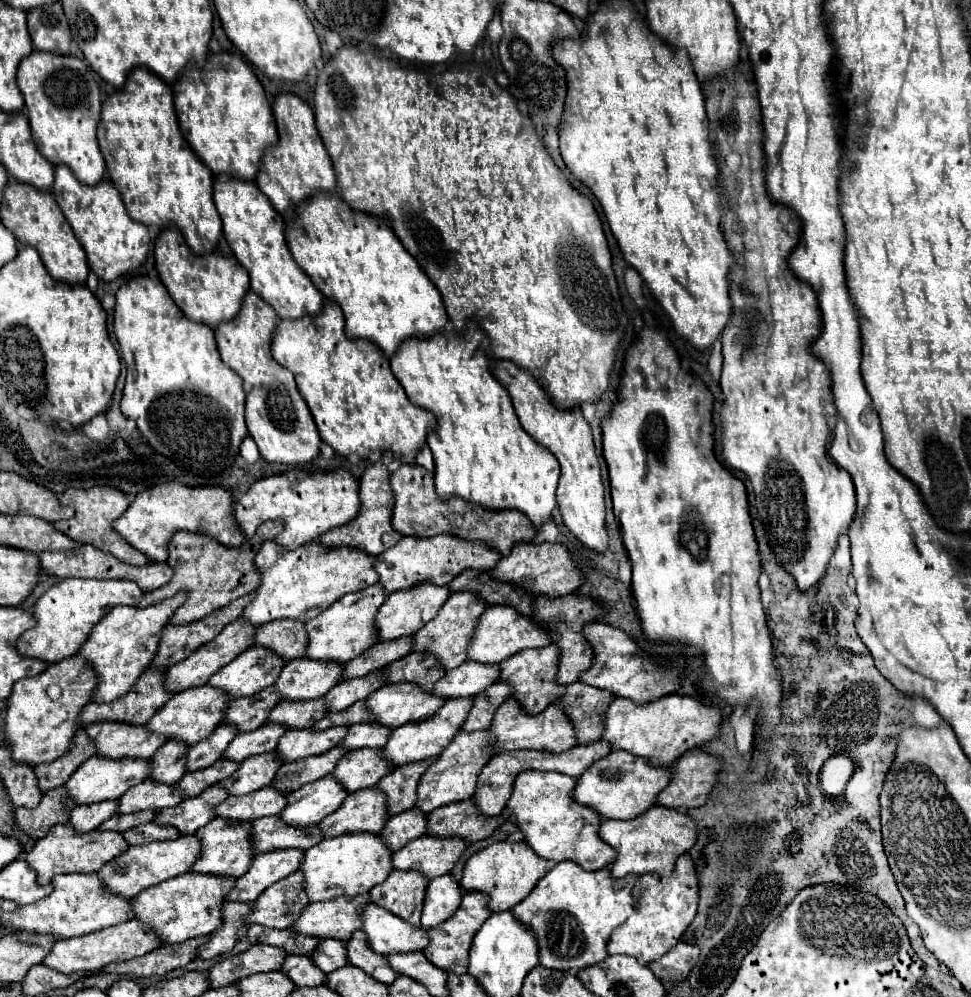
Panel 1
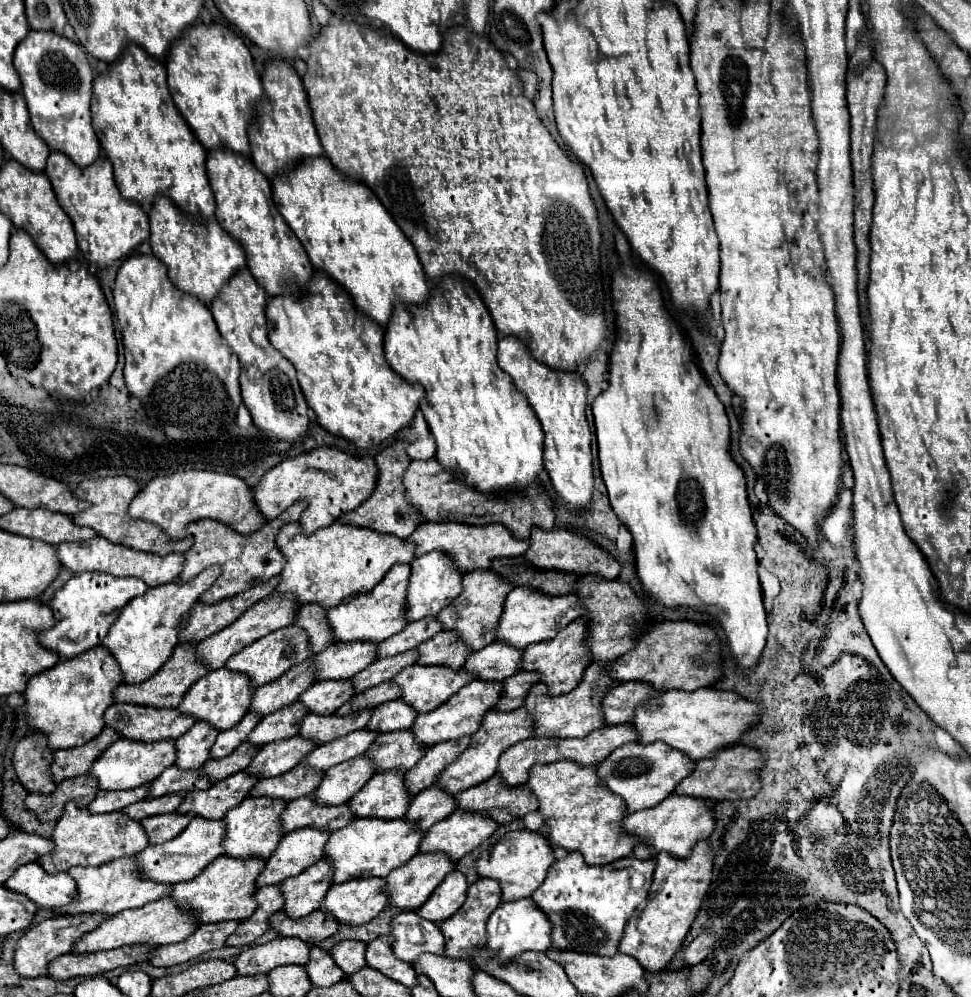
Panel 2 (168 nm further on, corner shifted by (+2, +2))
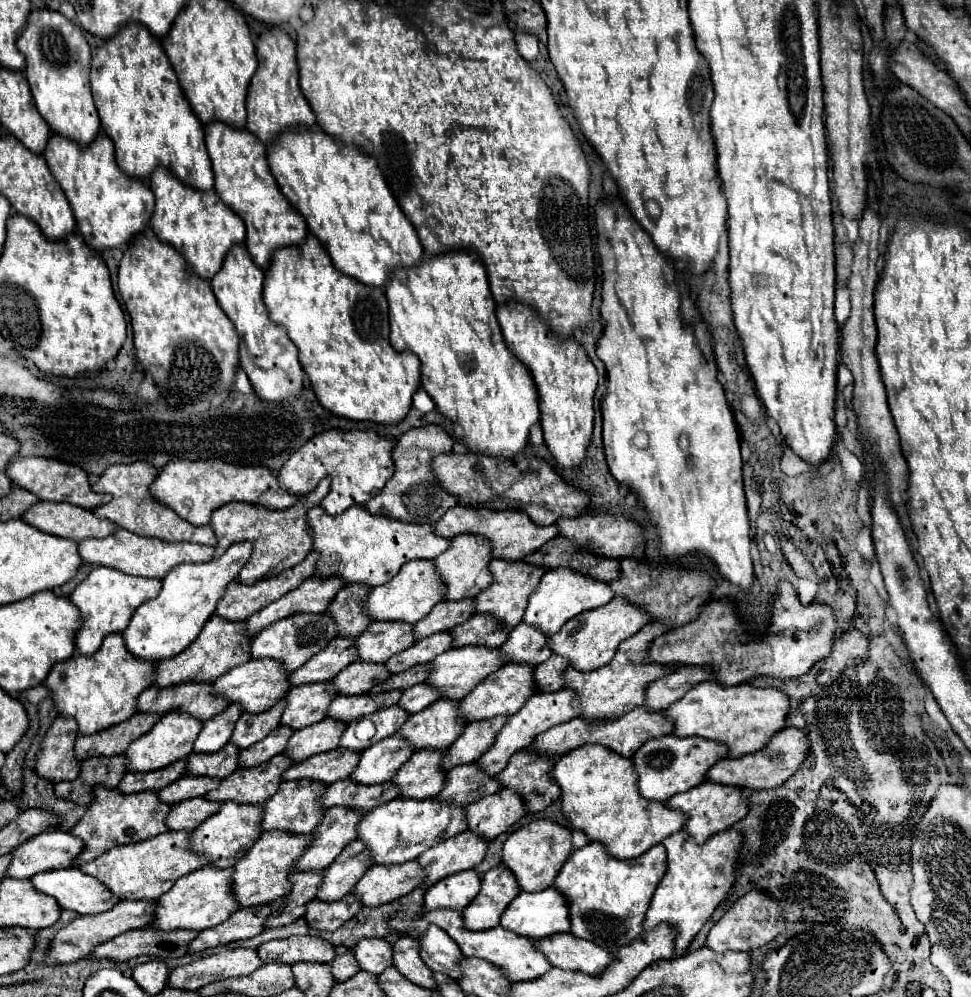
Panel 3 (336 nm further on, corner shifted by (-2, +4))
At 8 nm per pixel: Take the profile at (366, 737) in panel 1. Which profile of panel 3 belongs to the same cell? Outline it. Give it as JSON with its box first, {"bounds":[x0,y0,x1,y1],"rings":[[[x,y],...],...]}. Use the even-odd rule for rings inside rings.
{"bounds":[398,682,438,714],"rings":[[[422,682],[422,684],[414,684],[412,688],[404,690],[398,706],[402,706],[408,714],[416,714],[436,700],[438,700],[438,690],[430,690],[430,686]]]}

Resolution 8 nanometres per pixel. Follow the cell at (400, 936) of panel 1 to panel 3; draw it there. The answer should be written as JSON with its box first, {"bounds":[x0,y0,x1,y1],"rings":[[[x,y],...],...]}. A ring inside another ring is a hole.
{"bounds":[420,926,464,978],"rings":[[[430,926],[426,934],[420,938],[422,944],[422,960],[428,968],[434,972],[444,972],[450,978],[458,978],[458,958],[464,958],[464,954],[458,950],[458,944],[448,938],[448,934],[438,928]]]}

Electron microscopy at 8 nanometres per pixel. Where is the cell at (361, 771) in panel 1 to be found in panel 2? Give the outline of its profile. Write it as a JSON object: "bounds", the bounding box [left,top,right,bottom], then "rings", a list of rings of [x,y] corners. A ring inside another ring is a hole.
{"bounds":[364,730,424,772],"rings":[[[410,730],[380,734],[374,744],[364,752],[364,758],[374,764],[376,772],[410,770],[420,758],[424,748],[412,738]]]}

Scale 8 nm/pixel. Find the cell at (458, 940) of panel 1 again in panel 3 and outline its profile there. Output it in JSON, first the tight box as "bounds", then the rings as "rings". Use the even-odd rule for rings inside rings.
{"bounds":[464,866,520,930],"rings":[[[506,866],[490,868],[482,878],[482,890],[464,910],[464,924],[468,930],[490,930],[500,924],[500,916],[512,898],[520,892],[518,880]]]}

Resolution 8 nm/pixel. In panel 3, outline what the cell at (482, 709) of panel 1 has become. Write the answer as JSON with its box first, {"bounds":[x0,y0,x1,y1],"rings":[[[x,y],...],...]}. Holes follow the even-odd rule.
{"bounds":[536,654,570,692],"rings":[[[552,654],[546,662],[536,666],[536,688],[538,692],[556,692],[564,688],[566,684],[562,682],[562,670],[566,670],[570,662],[566,658],[558,658],[558,654]]]}

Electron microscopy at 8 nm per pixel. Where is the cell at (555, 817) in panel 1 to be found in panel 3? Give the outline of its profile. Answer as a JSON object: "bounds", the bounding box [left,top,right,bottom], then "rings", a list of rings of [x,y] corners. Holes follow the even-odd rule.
{"bounds":[552,744,682,858],"rings":[[[588,744],[578,746],[572,752],[560,756],[560,760],[552,768],[552,778],[562,788],[562,810],[566,818],[572,822],[572,828],[584,830],[592,842],[600,842],[606,846],[608,854],[614,858],[634,858],[650,850],[652,846],[660,844],[666,836],[682,830],[682,818],[680,810],[666,810],[666,802],[648,802],[638,794],[638,774],[634,774],[634,764],[630,758],[622,758],[614,750],[600,744]]]}

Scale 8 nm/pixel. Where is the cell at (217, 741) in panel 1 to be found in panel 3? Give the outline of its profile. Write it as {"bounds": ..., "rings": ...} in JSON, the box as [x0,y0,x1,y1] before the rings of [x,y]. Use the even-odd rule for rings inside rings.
{"bounds":[232,700,286,748],"rings":[[[280,700],[262,714],[242,714],[234,728],[232,742],[240,748],[248,748],[258,740],[266,738],[272,730],[280,726],[280,716],[284,708],[286,708],[286,700]]]}

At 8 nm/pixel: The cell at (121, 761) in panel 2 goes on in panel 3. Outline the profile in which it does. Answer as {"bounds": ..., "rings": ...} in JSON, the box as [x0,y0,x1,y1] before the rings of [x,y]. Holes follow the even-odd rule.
{"bounds":[124,714,202,772],"rings":[[[166,714],[166,718],[162,718],[148,734],[144,734],[142,738],[138,738],[136,742],[132,742],[128,746],[128,750],[124,752],[128,760],[128,770],[130,772],[152,772],[152,770],[160,770],[170,766],[176,760],[186,758],[192,748],[194,748],[194,738],[198,738],[202,730],[202,722],[198,722],[198,718],[190,718],[188,714]]]}

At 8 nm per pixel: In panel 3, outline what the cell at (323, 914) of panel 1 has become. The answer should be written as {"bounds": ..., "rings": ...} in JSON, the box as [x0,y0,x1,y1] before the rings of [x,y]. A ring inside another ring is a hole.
{"bounds":[354,862,424,906],"rings":[[[416,862],[406,866],[372,866],[356,884],[354,894],[364,906],[382,906],[404,894],[410,894],[424,882],[424,870]]]}

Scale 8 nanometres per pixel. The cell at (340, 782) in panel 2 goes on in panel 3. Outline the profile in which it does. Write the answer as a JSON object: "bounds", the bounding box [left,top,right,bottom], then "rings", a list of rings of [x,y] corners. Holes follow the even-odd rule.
{"bounds":[350,732,416,784],"rings":[[[396,732],[380,740],[378,744],[366,748],[360,754],[360,764],[350,778],[360,784],[388,782],[402,768],[402,764],[410,760],[414,752],[416,750],[410,750],[410,746],[406,746],[406,742],[402,742],[402,738],[398,738]]]}

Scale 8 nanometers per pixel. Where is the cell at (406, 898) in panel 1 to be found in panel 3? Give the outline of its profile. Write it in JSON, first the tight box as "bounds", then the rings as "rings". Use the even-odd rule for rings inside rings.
{"bounds":[418,830,488,886],"rings":[[[464,830],[458,836],[436,844],[418,858],[420,866],[426,870],[424,886],[432,886],[438,882],[438,878],[446,878],[450,874],[478,866],[484,860],[486,850],[488,842],[474,838],[470,830]]]}

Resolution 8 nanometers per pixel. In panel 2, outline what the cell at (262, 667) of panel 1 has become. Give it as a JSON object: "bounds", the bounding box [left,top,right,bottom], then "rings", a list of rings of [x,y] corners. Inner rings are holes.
{"bounds":[226,626,312,688],"rings":[[[286,626],[286,628],[280,628],[276,632],[266,634],[262,640],[256,640],[254,644],[246,646],[242,652],[238,652],[236,656],[232,656],[226,662],[226,668],[232,670],[232,672],[238,672],[238,674],[248,676],[250,686],[258,688],[262,684],[274,682],[284,672],[288,672],[292,666],[304,662],[310,654],[312,652],[308,648],[308,636],[306,636],[306,632],[302,628],[296,628],[296,626]]]}

